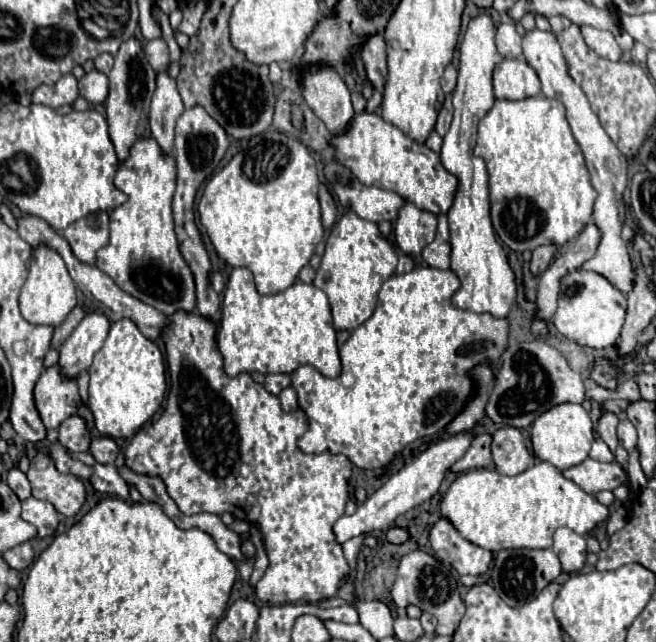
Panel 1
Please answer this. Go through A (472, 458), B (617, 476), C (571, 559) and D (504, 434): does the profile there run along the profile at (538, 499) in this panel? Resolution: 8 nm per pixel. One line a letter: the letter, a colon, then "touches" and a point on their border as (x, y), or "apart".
A: touches (475, 468)
B: touches (577, 484)
C: touches (568, 528)
D: touches (515, 474)

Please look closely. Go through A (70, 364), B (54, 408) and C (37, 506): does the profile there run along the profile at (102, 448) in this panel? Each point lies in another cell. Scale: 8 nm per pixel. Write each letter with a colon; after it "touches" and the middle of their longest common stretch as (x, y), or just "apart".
A: apart
B: apart
C: apart

